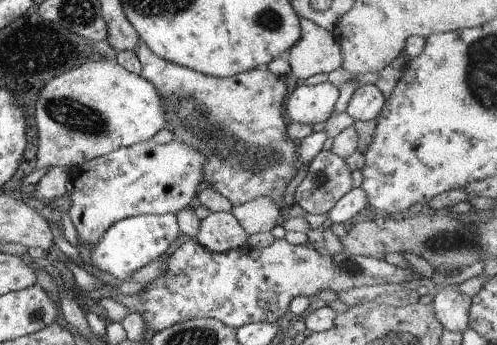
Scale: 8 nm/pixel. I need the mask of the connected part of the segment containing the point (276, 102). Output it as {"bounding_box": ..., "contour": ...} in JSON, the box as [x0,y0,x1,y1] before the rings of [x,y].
{"bounding_box":[134,40,296,207],"contour":[[[142,40],[134,49],[134,54],[141,67],[139,75],[152,83],[162,97],[164,117],[166,116],[166,125],[163,128],[172,132],[173,139],[192,145],[193,150],[196,149],[206,157],[201,181],[220,193],[234,207],[254,201],[260,196],[270,197],[276,205],[282,205],[286,186],[294,178],[296,171],[291,170],[289,165],[281,164],[276,157],[279,154],[273,153],[266,145],[284,143],[284,136],[286,137],[289,122],[284,119],[284,102],[288,95],[288,84],[283,81],[283,77],[272,75],[266,66],[227,78],[206,77],[193,69],[164,61],[154,55]]]}

